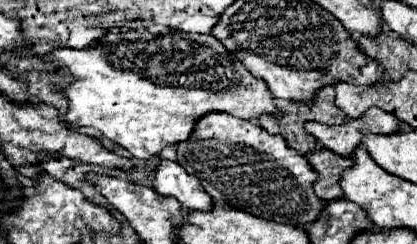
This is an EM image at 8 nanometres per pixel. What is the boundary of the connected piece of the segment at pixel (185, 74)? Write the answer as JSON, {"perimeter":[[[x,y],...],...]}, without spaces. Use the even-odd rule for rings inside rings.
{"perimeter":[[[145,30],[143,40],[99,42],[97,46],[85,50],[61,46],[49,52],[49,60],[59,62],[59,66],[73,78],[61,88],[63,96],[69,100],[69,110],[65,114],[67,124],[75,128],[95,128],[111,142],[129,150],[135,158],[143,160],[157,156],[165,144],[187,140],[195,120],[205,112],[229,112],[245,120],[255,120],[261,114],[277,112],[267,84],[251,76],[251,72],[211,34],[187,34],[179,30],[171,30],[169,34],[151,34]]]}

